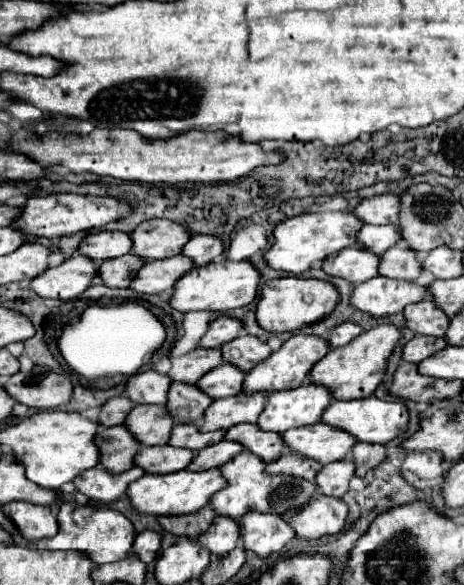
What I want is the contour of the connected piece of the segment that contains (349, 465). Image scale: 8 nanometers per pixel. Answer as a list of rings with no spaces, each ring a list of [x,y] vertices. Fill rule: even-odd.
[[[344,459],[338,463],[324,465],[322,471],[316,475],[316,483],[322,493],[330,497],[342,497],[348,491],[350,479],[356,475],[356,465],[352,459]]]

